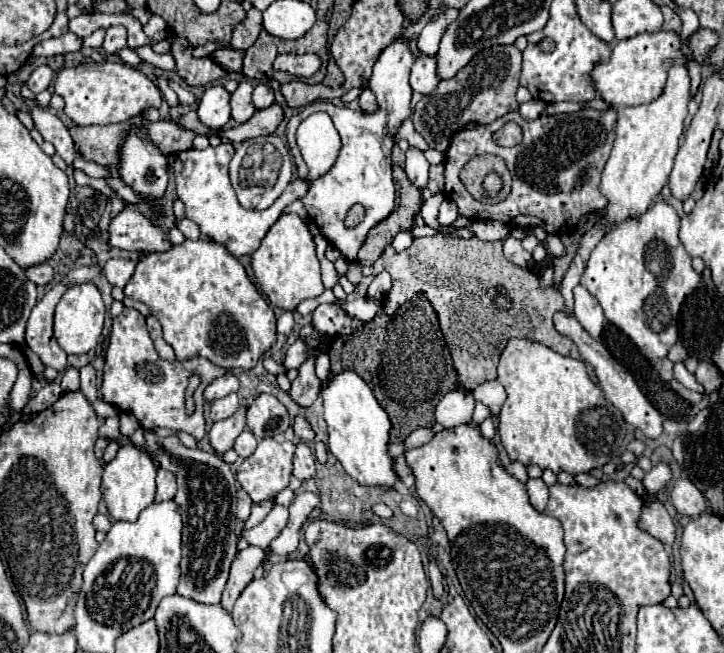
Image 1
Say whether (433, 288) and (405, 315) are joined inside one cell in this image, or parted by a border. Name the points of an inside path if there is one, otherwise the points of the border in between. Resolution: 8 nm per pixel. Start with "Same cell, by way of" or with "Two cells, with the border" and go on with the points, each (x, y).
Two cells, with the border (381, 309), (386, 314), (392, 315), (407, 301), (414, 299), (416, 296), (424, 295), (436, 311), (440, 330), (449, 349)

